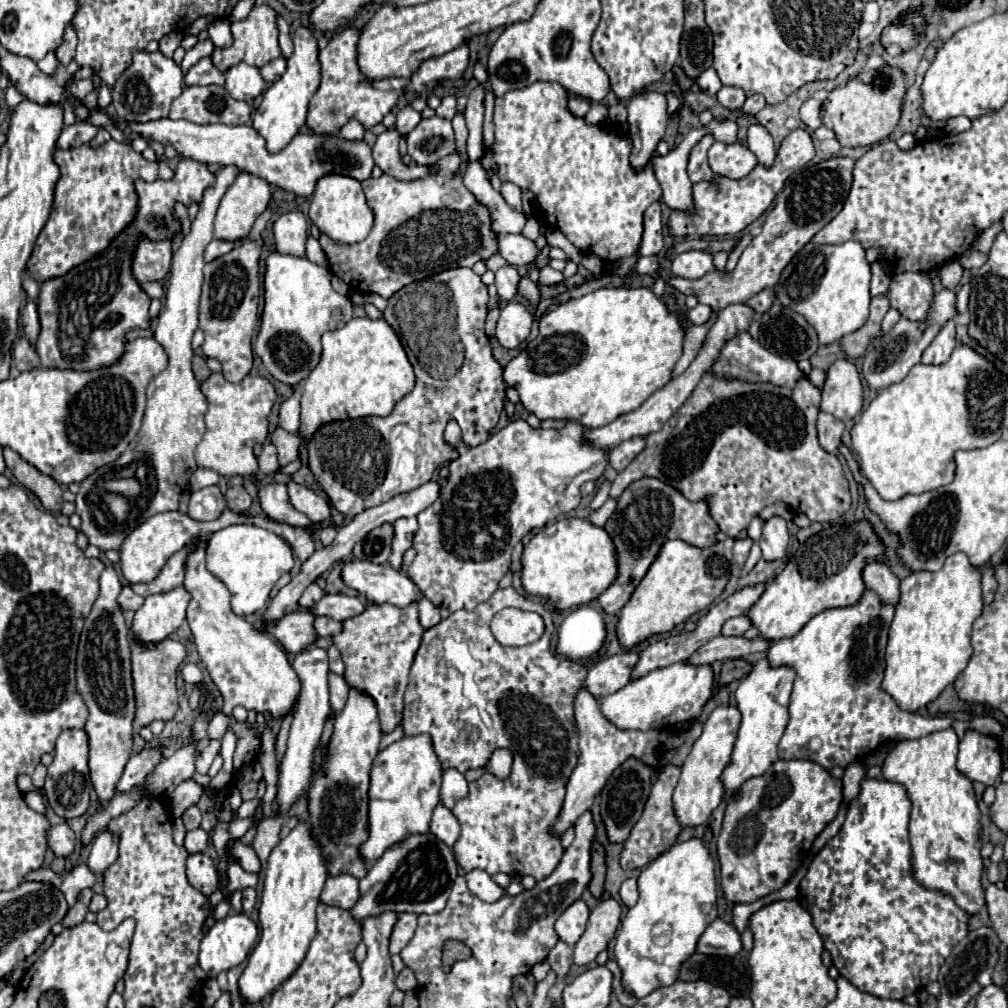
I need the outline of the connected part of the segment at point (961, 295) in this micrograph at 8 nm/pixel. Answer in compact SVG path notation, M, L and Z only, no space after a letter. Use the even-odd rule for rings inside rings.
M962 286L958 292L956 292L956 310L958 314L966 314L968 312L968 294L970 294L970 286Z

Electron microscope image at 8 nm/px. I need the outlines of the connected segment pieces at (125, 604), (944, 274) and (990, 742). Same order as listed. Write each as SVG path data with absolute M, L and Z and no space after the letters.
M124 586L118 596L118 604L122 606L122 610L138 610L144 604L144 598L132 592L128 586Z
M950 260L950 262L946 262L944 266L940 266L938 276L940 276L944 288L956 290L956 286L958 286L958 282L960 282L960 278L962 278L962 272L964 272L964 268L960 266L960 262L958 262L958 260Z
M966 732L964 740L960 740L960 754L956 766L970 780L994 786L1002 772L998 740L978 732Z

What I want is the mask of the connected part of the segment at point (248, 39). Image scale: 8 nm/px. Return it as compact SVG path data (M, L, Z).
M254 6L248 14L248 18L244 20L234 20L232 22L232 46L226 46L226 48L214 48L212 52L212 64L220 70L220 72L226 72L230 66L234 64L240 64L240 62L246 62L250 66L256 66L256 68L262 68L266 62L278 58L282 52L280 52L280 46L278 46L278 28L276 28L276 12L270 8L270 6Z

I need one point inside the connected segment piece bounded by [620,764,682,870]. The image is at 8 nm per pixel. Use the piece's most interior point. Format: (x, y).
(657, 830)

